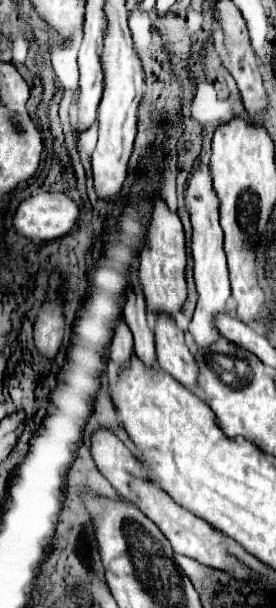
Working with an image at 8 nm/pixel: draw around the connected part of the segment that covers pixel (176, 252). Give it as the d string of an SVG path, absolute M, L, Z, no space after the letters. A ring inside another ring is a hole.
M157 196L151 200L153 213L149 222L149 230L145 234L145 246L139 250L139 280L143 286L143 294L147 298L149 310L159 312L165 310L169 314L181 310L187 298L187 282L185 282L185 264L187 264L187 250L185 250L185 234L183 224L177 212L171 212L167 204Z

